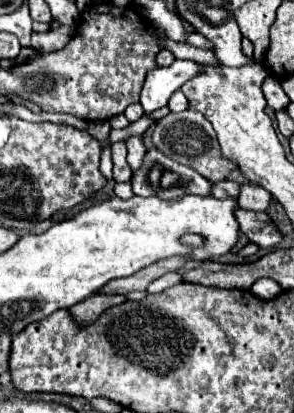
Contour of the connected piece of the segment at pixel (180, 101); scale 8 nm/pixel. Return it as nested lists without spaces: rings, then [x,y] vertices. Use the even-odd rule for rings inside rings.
[[[177,90],[171,98],[169,98],[169,110],[171,112],[183,112],[183,110],[187,110],[189,106],[187,106],[187,98],[183,96],[183,92],[181,90]]]

